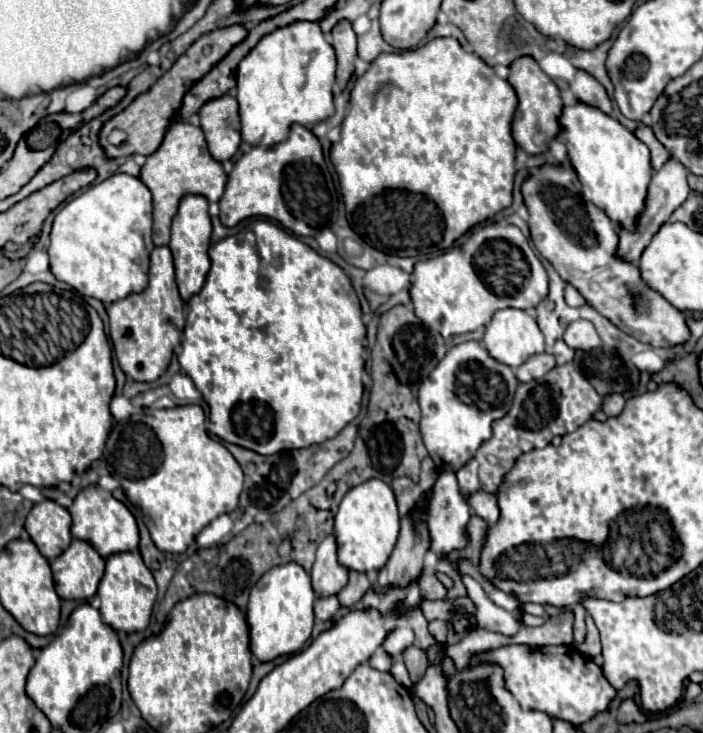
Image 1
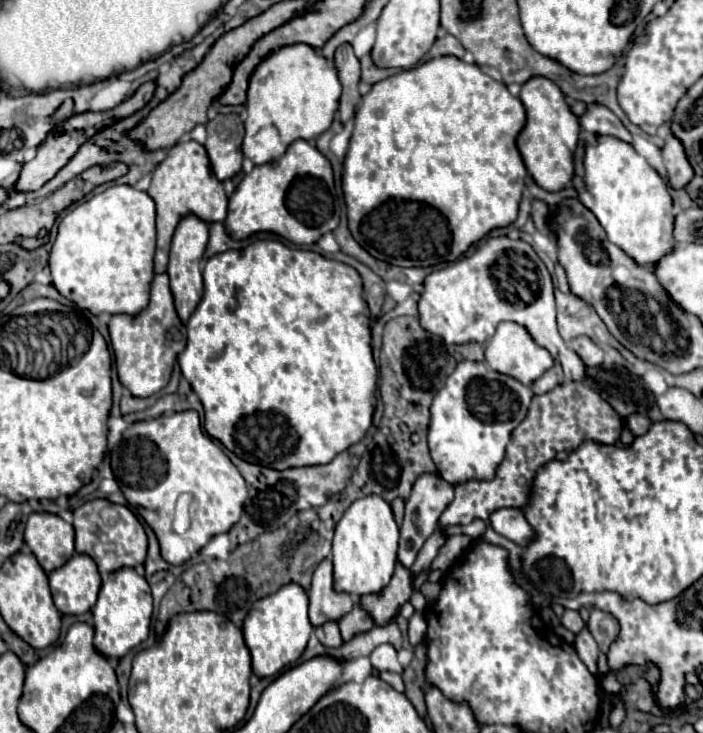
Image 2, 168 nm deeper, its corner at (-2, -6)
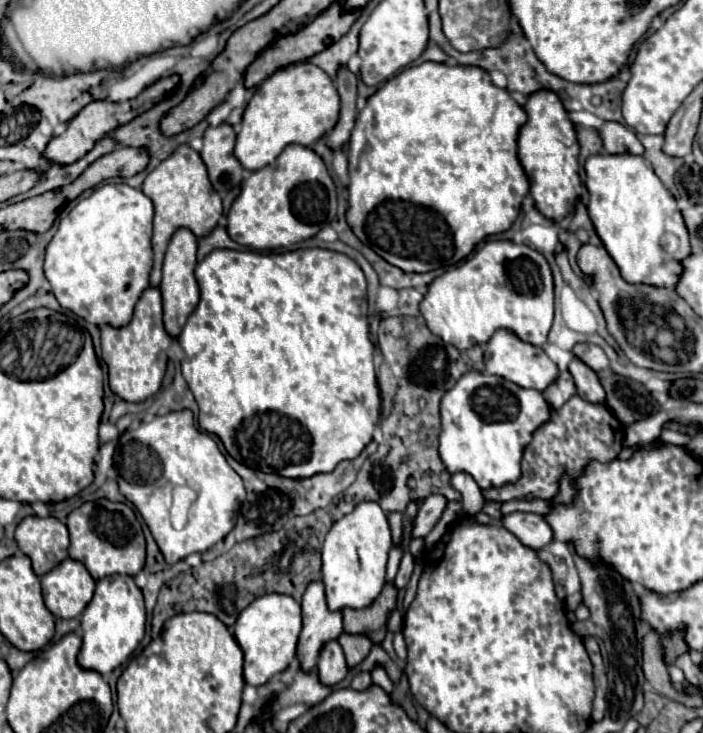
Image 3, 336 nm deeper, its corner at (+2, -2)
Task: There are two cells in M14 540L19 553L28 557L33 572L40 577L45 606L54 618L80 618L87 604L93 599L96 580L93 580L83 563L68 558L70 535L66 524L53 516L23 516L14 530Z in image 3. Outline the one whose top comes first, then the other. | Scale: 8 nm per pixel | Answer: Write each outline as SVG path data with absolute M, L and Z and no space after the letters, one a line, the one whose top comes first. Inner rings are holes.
M23 516L14 530L14 540L19 553L28 557L33 572L40 578L68 558L68 529L53 516Z
M70 558L41 576L40 583L45 606L61 619L80 618L96 587L85 565Z

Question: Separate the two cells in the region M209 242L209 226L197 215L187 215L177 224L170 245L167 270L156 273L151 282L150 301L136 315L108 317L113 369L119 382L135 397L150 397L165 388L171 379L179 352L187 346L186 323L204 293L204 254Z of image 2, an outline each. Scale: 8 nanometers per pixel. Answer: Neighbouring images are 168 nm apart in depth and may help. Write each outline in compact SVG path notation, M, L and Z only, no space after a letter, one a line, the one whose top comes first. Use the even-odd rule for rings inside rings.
M187 215L177 224L170 245L170 255L167 264L167 275L170 280L170 289L173 294L175 308L181 322L186 324L191 314L200 302L204 293L202 275L204 254L209 242L209 226L197 215Z
M167 272L156 273L151 282L150 301L136 315L115 314L108 317L113 369L119 382L135 397L150 397L165 388L171 379L179 352L187 346L186 324L181 322Z

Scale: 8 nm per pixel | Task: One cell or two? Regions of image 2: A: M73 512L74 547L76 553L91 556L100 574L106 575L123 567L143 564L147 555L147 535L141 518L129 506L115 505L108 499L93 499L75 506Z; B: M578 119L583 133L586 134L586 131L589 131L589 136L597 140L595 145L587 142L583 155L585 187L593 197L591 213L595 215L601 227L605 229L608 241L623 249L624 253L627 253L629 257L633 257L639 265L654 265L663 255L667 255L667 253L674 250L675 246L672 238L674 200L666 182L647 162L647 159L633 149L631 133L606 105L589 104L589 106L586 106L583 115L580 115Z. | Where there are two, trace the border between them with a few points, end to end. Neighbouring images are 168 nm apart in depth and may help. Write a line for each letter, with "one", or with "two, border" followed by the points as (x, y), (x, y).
A: one
B: two, border (591, 135), (594, 133), (611, 134), (630, 144)

